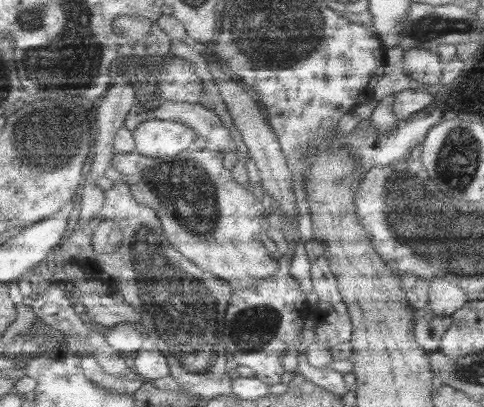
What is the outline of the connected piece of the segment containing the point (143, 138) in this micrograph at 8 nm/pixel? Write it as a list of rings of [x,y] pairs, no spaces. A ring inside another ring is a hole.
[[[149,120],[135,130],[137,154],[151,158],[175,158],[181,152],[195,150],[193,142],[199,138],[199,132],[183,122],[173,120]]]

